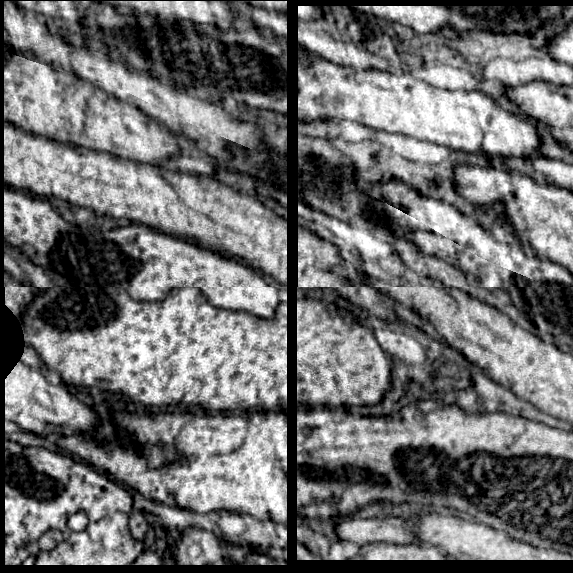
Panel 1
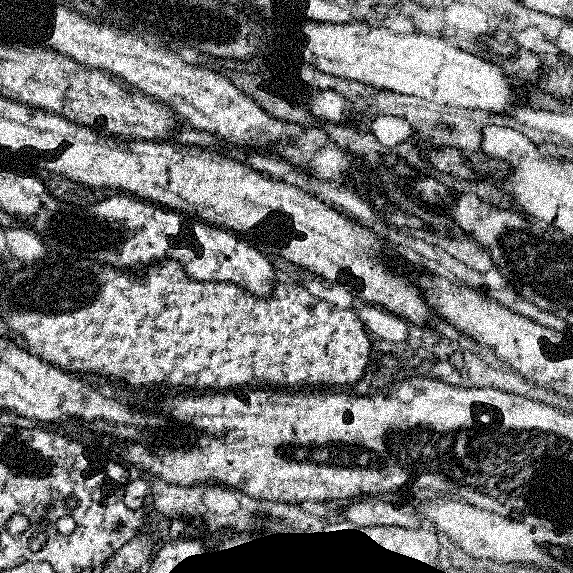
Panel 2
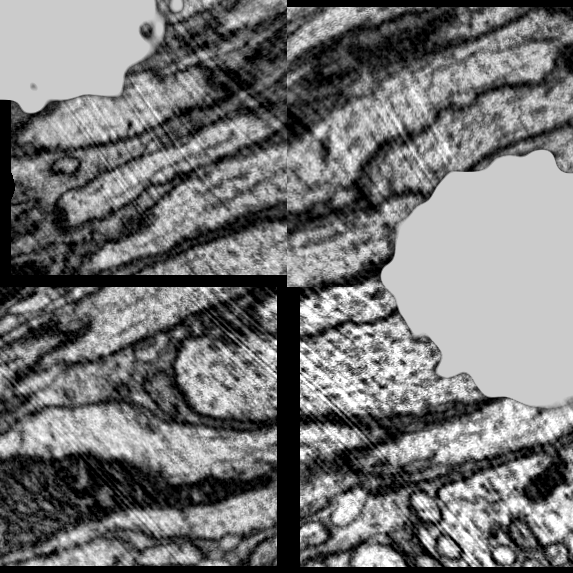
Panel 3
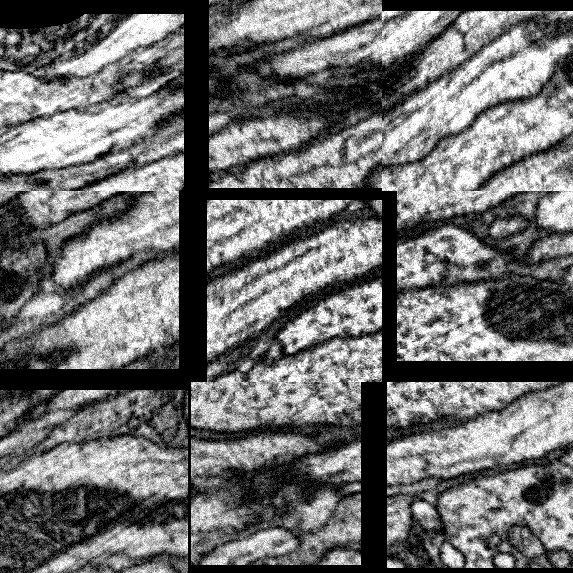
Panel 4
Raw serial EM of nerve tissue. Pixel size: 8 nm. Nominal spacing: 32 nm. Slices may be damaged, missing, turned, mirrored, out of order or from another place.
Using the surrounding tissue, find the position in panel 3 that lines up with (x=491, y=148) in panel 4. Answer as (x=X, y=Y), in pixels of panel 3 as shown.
(x=484, y=133)

